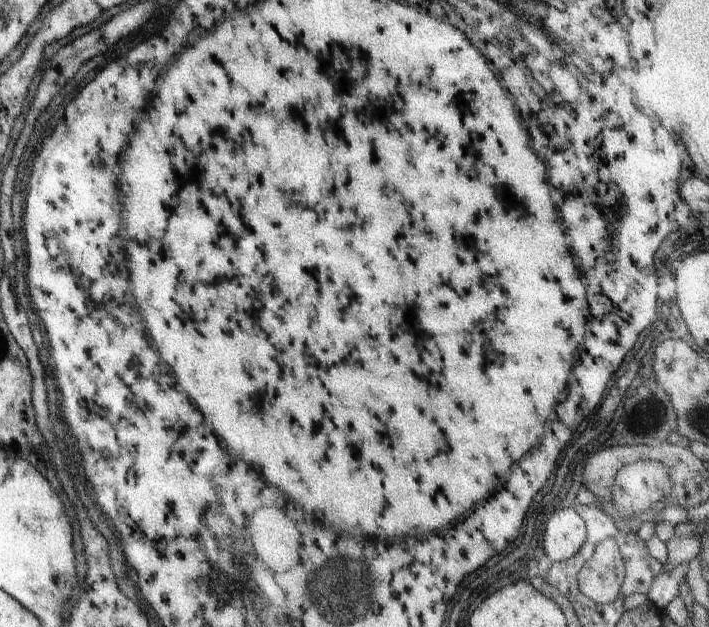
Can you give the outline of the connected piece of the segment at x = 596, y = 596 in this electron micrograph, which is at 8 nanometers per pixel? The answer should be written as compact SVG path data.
M605 537L595 545L590 559L576 574L579 592L596 603L611 602L624 577L622 555L613 537Z

